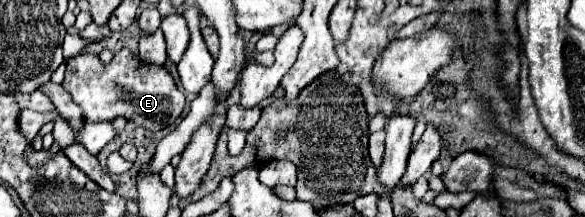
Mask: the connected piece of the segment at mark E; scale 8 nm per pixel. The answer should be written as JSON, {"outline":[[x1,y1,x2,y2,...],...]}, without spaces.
{"outline":[[119,50,109,64,103,64,95,54,81,54,67,62,63,88,71,94,87,116,87,122,113,120,125,116,137,126,159,132,171,126,185,110,185,96,177,90,171,74,159,66,147,66,129,50]]}

